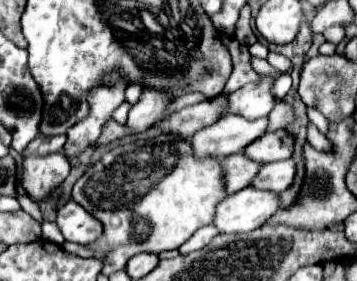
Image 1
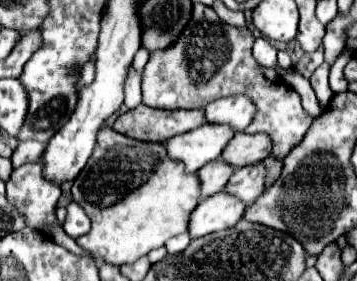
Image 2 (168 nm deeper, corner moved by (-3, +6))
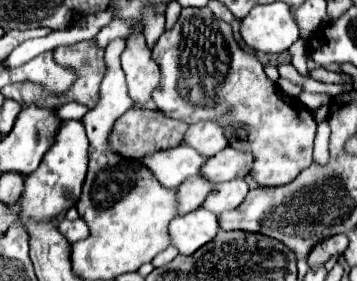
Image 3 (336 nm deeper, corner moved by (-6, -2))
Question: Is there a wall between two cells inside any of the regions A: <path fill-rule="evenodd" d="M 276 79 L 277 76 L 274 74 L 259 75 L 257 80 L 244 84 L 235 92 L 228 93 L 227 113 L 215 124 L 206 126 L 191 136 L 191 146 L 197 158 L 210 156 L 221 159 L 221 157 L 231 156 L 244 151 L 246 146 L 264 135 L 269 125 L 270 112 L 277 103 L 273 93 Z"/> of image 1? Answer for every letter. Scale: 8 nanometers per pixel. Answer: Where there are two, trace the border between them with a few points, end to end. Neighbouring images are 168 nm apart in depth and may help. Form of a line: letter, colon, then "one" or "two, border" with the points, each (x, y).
A: two, border (227, 113), (237, 113), (251, 120), (257, 117), (268, 117)

